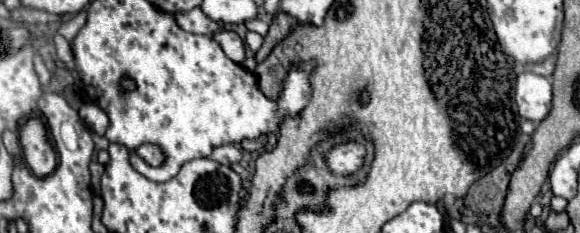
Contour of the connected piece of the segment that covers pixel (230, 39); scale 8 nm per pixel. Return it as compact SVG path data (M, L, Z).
M218 31L214 33L214 39L220 43L228 59L232 59L238 65L244 61L244 41L234 31Z

